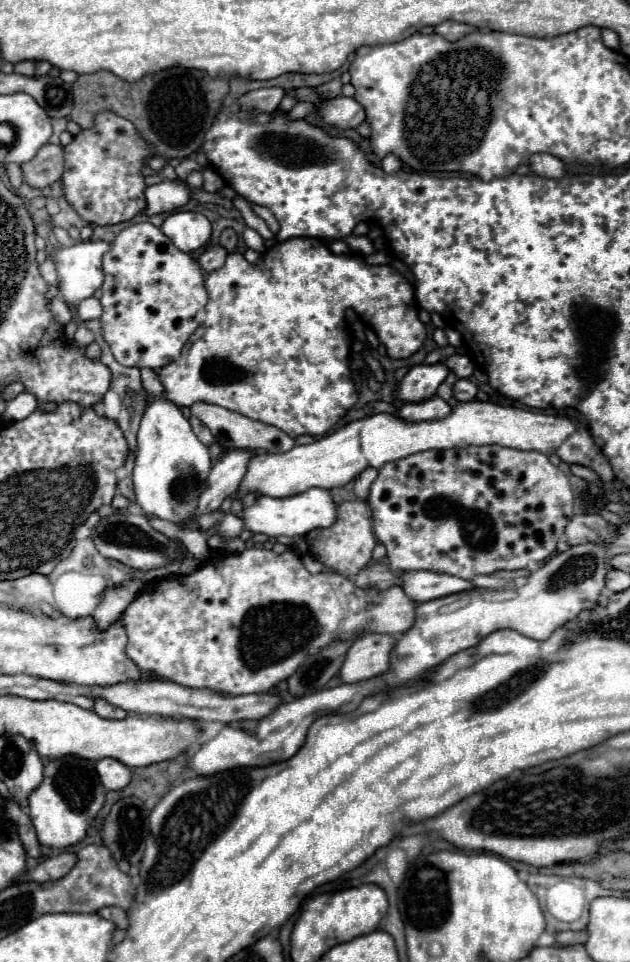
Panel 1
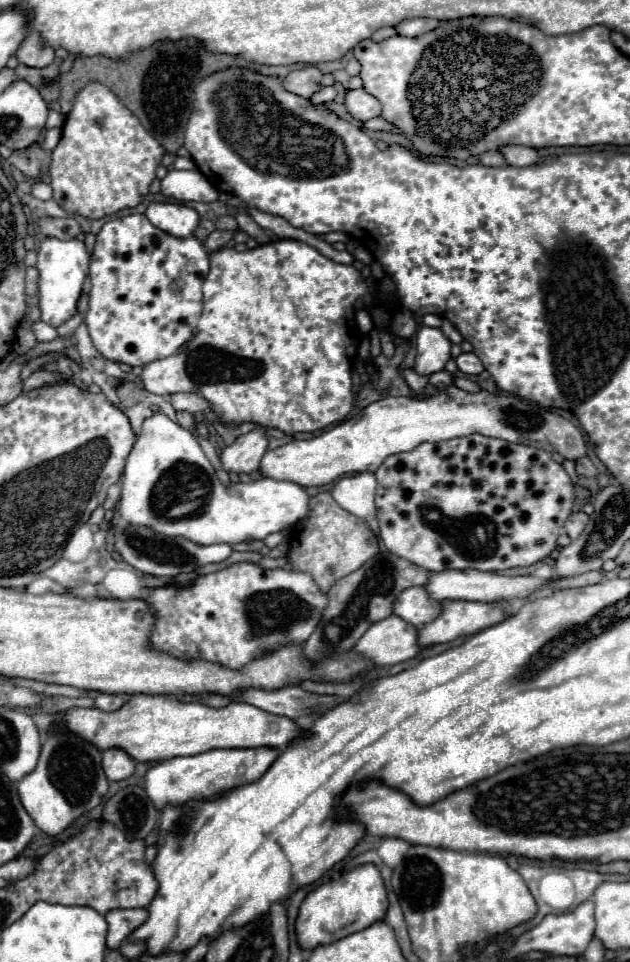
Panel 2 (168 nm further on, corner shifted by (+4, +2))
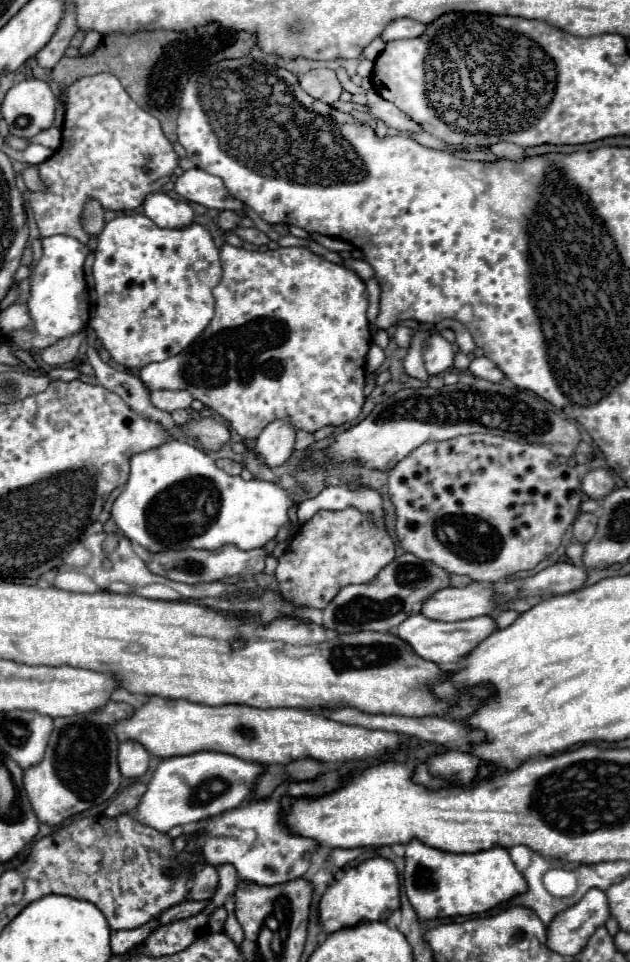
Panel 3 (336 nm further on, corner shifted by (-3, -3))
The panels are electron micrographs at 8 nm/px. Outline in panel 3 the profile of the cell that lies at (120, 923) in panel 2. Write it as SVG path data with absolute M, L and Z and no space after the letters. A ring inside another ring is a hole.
M184 901L184 903L178 903L176 907L170 907L168 911L164 911L158 919L162 921L162 925L166 925L166 923L172 923L172 921L178 921L178 919L198 915L200 911L206 909L206 905L208 905L208 901Z

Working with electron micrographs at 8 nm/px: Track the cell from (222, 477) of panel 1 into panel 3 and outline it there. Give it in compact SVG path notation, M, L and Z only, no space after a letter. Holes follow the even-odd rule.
M276 419L258 435L254 453L262 457L268 467L276 467L290 457L294 441L296 429L292 427L292 423L288 419Z

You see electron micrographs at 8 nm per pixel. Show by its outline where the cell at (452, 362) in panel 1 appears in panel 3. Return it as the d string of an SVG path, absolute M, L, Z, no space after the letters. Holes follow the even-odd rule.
M476 357L468 371L474 375L474 377L482 377L482 379L488 379L488 381L502 381L504 375L502 371L496 367L496 363L492 363L488 357Z

